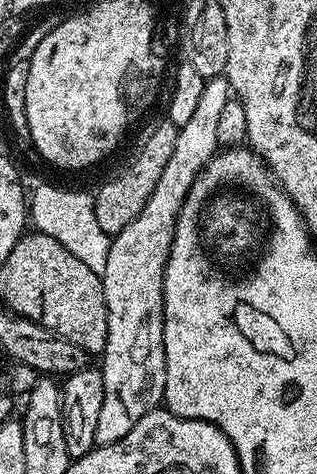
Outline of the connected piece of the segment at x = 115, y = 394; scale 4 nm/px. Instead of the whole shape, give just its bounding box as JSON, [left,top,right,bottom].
[95,76,231,446]

